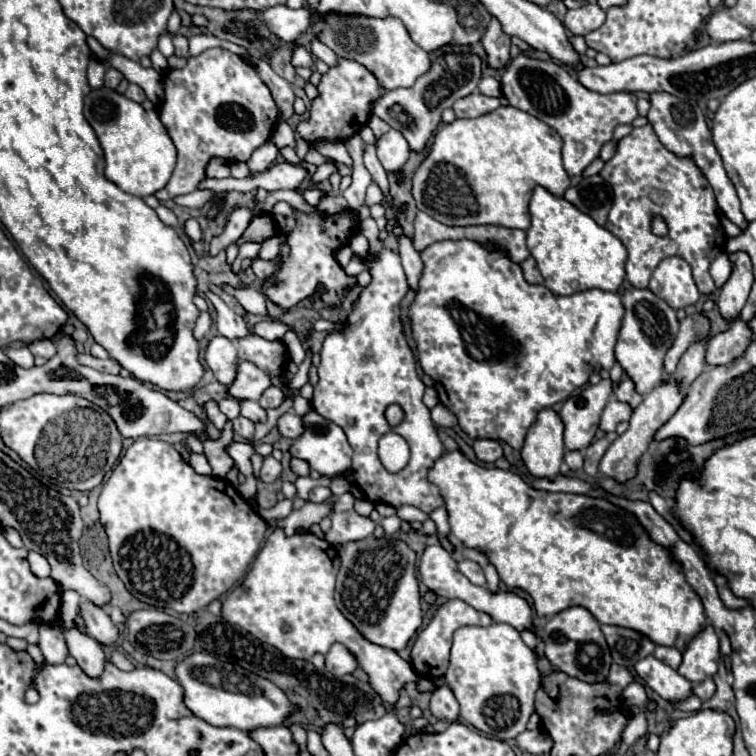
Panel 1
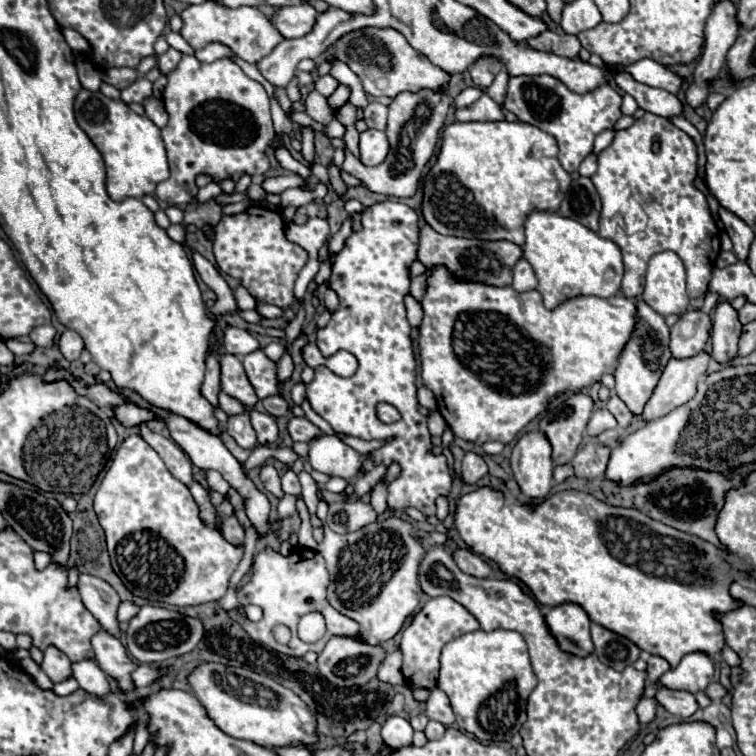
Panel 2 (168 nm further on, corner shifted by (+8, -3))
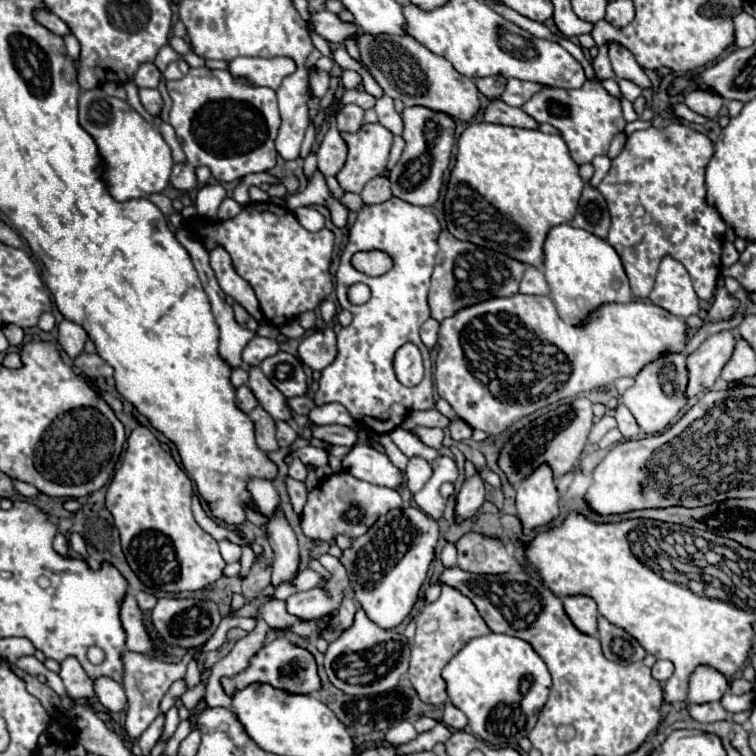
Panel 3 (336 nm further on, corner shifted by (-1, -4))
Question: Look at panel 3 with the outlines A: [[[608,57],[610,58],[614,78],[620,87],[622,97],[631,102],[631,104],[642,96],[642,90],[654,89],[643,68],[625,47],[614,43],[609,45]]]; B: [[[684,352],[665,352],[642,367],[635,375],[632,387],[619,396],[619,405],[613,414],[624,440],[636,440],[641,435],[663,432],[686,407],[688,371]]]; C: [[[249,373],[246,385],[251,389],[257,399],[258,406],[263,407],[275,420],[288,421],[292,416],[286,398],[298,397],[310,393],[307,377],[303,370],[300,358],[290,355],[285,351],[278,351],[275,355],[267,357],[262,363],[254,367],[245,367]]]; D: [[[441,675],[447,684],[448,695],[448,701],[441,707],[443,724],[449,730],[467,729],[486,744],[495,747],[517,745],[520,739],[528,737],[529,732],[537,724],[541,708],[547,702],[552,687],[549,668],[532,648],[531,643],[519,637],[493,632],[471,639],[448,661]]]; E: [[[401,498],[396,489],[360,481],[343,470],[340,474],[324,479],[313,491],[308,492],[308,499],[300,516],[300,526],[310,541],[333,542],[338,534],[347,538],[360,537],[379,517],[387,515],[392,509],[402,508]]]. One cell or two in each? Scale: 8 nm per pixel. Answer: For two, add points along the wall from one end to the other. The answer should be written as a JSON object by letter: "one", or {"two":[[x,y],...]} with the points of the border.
{"A":{"two":[[617,80],[625,78],[634,82],[642,89]]},"B":{"two":[[619,401],[627,407],[643,434]]},"C":{"two":[[258,365],[266,378],[286,397]]},"D":{"two":[[448,700],[465,715],[467,728]]},"E":"one"}

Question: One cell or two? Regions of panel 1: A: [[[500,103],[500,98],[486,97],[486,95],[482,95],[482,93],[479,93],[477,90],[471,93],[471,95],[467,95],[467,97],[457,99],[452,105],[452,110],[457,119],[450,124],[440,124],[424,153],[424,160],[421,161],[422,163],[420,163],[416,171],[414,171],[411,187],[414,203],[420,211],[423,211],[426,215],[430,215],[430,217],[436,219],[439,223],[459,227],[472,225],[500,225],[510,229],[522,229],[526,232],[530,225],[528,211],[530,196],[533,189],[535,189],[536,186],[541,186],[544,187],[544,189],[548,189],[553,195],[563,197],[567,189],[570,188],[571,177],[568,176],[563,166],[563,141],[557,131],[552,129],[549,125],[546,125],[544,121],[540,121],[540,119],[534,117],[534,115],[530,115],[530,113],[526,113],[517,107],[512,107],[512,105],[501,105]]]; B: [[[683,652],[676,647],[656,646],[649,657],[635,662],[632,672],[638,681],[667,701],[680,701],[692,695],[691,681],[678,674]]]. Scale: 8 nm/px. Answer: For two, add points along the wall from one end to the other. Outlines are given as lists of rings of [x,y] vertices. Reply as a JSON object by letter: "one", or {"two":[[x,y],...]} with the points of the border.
{"A":{"two":[[500,105],[478,116],[457,118]]},"B":{"two":[[653,653],[657,658],[676,670]]}}

